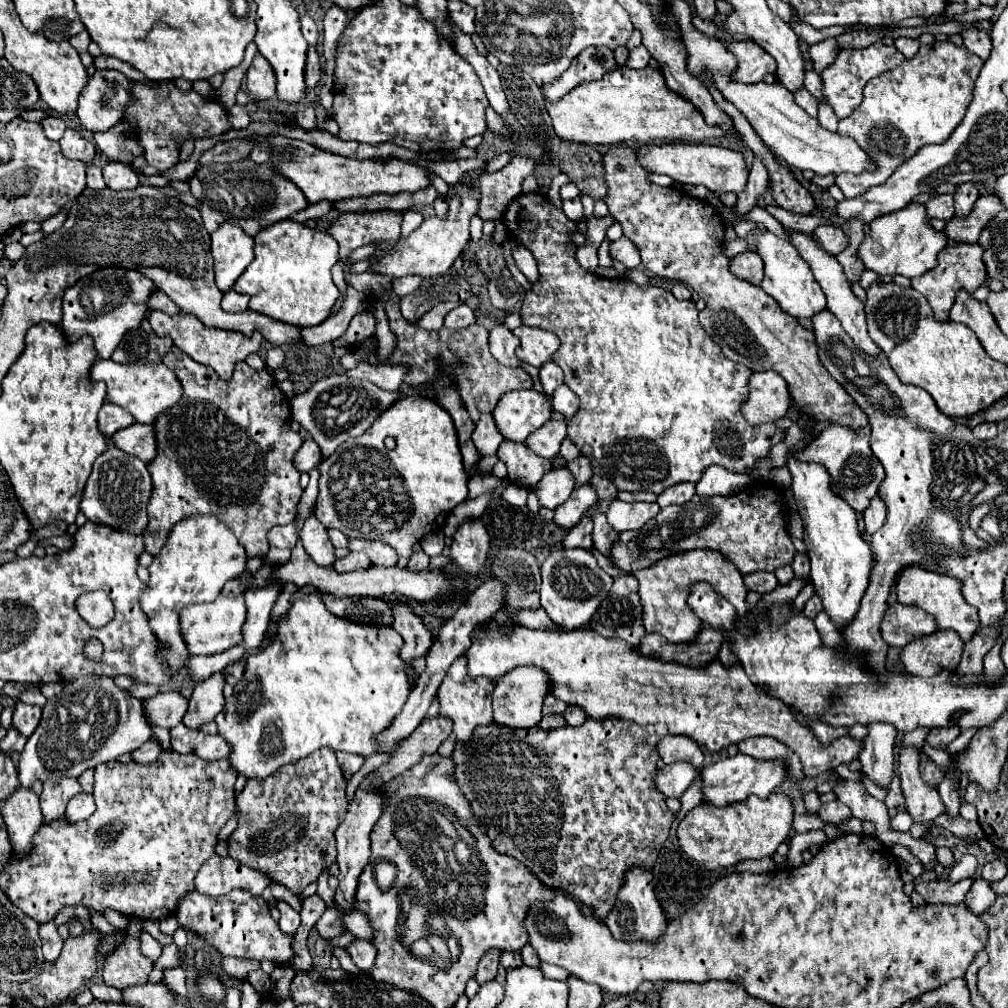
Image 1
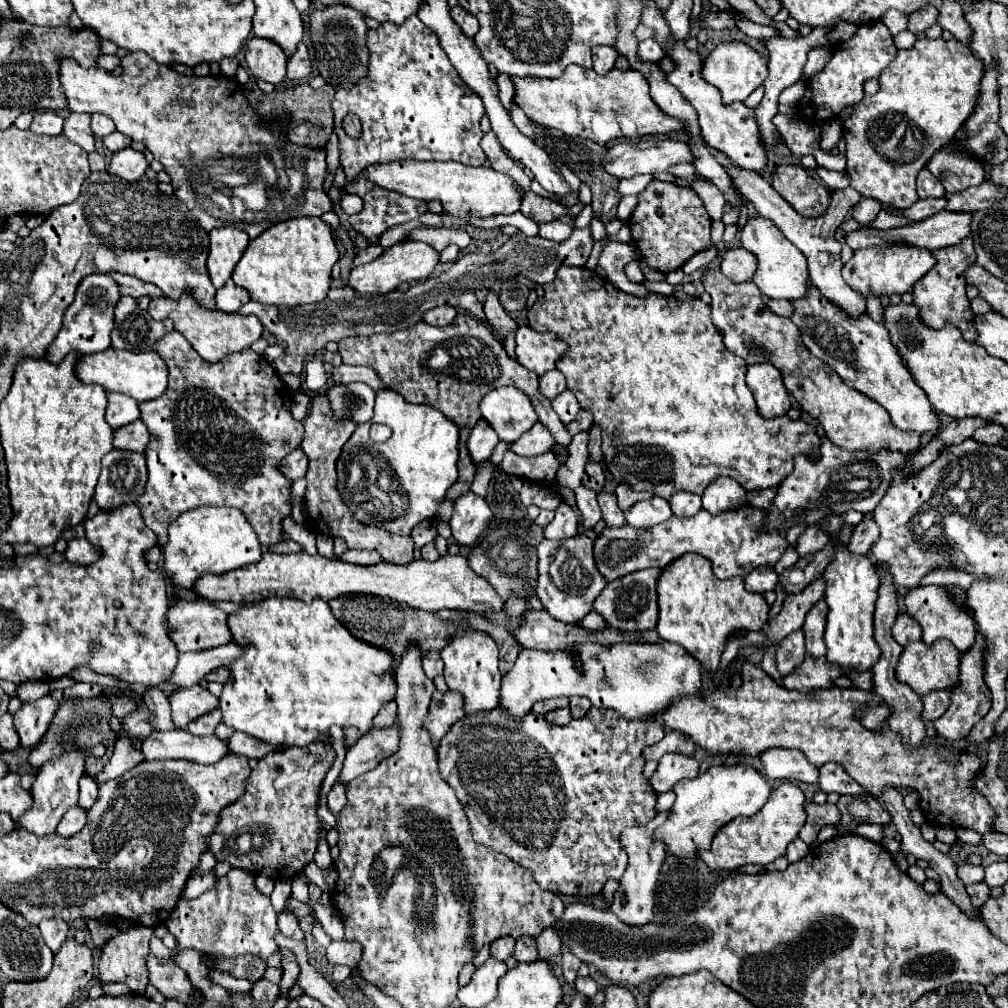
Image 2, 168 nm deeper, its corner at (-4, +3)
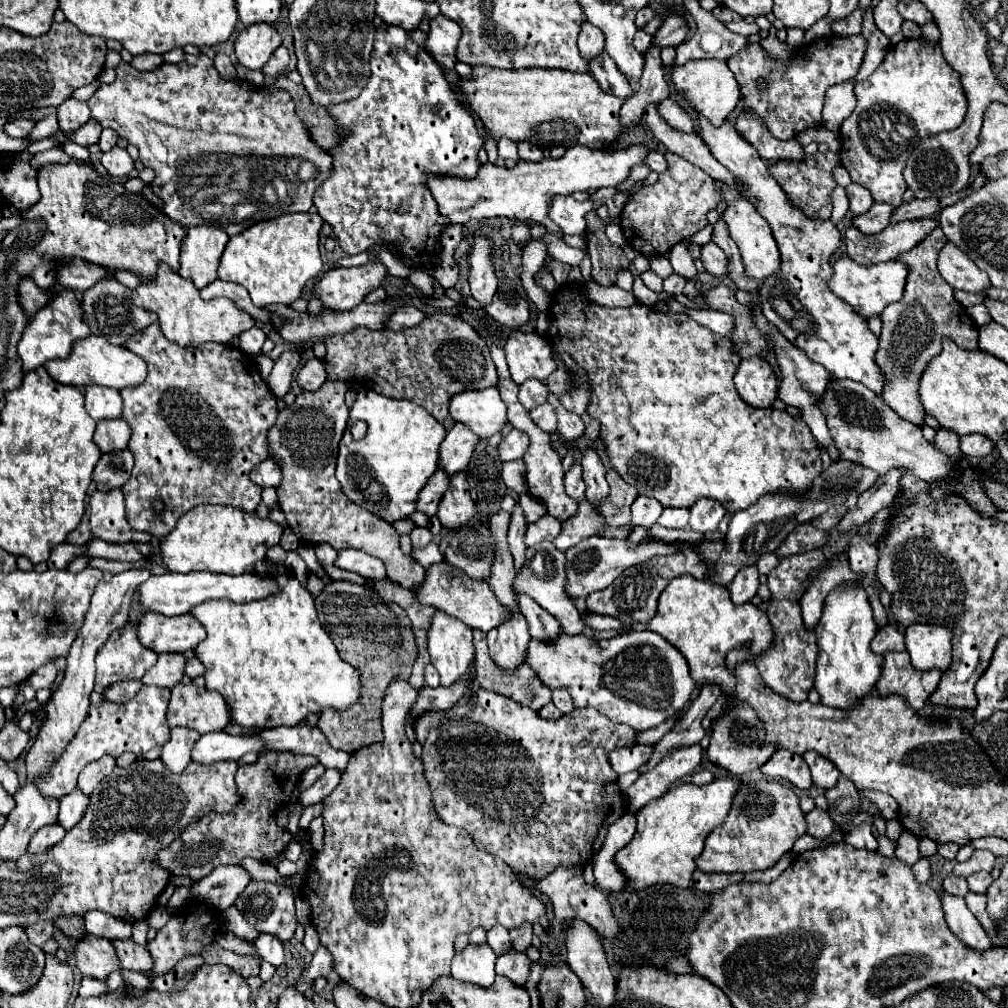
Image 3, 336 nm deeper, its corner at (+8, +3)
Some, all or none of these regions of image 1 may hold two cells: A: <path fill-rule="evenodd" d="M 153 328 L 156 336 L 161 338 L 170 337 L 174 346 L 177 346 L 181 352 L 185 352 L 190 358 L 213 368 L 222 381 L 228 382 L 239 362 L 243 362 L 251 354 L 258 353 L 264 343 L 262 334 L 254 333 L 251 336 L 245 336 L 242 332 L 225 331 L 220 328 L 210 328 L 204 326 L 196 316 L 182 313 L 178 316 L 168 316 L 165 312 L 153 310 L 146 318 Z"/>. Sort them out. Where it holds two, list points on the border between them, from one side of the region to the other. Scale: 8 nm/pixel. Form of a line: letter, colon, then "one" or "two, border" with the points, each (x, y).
A: one

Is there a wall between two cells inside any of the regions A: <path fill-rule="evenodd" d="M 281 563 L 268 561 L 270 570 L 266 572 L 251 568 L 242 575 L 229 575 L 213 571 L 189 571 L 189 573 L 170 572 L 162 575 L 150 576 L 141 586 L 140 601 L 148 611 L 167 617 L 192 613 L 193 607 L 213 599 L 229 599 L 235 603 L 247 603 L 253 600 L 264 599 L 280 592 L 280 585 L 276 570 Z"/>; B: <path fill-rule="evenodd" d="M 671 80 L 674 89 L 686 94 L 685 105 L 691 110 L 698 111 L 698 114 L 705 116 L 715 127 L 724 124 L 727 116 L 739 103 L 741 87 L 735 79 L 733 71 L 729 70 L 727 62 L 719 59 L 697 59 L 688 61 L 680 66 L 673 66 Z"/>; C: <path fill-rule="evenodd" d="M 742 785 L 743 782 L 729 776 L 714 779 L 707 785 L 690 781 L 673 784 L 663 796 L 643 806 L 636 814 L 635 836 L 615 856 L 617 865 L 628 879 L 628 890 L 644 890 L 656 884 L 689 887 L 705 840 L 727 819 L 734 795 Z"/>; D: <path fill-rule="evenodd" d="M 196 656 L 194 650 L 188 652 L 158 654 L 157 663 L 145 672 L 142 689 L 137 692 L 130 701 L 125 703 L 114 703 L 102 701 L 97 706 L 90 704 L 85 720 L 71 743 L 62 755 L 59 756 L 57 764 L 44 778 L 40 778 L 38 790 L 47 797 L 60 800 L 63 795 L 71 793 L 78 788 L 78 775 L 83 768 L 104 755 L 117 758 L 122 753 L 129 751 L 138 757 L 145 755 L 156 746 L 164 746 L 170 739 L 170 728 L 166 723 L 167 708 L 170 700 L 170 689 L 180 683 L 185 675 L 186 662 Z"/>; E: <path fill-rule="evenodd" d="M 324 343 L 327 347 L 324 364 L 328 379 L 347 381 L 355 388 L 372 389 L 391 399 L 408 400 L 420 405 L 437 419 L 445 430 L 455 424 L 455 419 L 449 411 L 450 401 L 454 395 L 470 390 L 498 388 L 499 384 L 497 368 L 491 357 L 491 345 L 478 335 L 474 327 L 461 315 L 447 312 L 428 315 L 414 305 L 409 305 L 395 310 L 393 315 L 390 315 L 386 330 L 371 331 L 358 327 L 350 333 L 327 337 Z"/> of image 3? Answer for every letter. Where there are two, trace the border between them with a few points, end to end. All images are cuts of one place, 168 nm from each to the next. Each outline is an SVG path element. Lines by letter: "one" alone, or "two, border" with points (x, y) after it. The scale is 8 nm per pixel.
A: one
B: one
C: one
D: two, border (143, 685), (166, 686), (169, 690)
E: two, border (428, 316), (420, 323), (409, 328), (395, 331), (386, 330)

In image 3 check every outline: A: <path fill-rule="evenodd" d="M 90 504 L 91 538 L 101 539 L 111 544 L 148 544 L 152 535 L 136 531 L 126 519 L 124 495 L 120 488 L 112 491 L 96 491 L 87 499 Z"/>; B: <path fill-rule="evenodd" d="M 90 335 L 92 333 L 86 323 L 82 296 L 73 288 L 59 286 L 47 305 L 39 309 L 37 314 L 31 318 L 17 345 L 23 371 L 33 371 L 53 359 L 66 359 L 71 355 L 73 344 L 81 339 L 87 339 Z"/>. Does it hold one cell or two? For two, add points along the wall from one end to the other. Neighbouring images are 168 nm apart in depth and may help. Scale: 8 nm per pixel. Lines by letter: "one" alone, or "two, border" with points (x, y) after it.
A: one
B: one

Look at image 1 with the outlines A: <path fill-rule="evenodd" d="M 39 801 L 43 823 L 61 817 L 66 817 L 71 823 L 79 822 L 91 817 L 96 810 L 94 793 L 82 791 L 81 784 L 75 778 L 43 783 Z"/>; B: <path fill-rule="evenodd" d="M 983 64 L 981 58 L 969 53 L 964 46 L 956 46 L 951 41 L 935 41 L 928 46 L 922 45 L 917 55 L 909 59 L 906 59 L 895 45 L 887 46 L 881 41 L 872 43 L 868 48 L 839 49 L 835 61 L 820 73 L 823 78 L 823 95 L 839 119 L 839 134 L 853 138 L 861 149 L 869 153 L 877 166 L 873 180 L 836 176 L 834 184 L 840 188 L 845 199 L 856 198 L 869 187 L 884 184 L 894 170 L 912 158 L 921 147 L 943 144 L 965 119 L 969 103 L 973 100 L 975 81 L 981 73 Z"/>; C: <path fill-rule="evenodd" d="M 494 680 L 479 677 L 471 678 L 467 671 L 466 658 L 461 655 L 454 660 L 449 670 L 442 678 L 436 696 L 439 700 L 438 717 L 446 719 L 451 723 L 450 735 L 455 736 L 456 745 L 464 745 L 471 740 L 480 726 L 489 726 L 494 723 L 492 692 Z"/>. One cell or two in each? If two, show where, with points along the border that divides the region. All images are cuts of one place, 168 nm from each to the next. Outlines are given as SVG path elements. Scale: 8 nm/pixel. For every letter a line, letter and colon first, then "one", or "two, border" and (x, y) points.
A: two, border (82, 791), (77, 793), (67, 803), (64, 816)
B: two, border (906, 59), (873, 77), (863, 87), (862, 100), (857, 107), (839, 119)
C: one

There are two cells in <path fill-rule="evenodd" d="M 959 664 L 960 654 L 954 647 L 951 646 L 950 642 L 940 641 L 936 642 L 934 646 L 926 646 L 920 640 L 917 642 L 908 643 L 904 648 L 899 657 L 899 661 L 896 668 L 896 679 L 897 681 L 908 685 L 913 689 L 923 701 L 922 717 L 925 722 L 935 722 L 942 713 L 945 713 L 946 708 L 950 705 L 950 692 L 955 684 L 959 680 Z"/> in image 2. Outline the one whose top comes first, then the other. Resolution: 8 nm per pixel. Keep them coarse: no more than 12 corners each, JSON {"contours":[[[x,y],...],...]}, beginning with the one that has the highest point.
{"contours":[[[950,642],[908,643],[897,681],[920,698],[953,688],[960,654]],[[952,688],[922,698],[922,717],[935,722],[950,705]]]}

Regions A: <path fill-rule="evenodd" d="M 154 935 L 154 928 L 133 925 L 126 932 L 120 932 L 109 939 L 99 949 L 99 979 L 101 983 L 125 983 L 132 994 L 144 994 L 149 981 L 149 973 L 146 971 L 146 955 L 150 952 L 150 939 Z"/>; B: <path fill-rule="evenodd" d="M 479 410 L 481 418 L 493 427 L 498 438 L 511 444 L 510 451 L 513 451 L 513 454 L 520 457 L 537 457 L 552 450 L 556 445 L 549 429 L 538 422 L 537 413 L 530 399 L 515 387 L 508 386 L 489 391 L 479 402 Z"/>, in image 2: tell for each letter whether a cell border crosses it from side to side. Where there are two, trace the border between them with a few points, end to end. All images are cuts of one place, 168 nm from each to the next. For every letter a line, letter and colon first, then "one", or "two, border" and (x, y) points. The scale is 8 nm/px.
A: one
B: two, border (538, 422), (535, 422), (511, 444)

